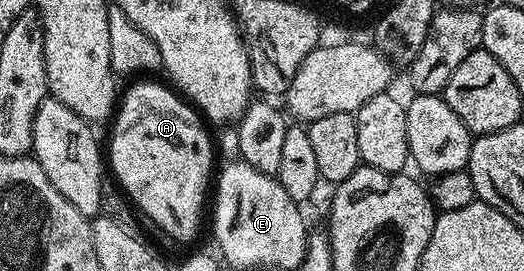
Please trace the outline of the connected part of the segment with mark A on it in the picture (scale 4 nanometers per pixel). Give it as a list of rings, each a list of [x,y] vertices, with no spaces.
[[[137,81],[133,88],[129,92],[124,92],[123,98],[119,103],[119,110],[116,112],[115,120],[117,124],[113,127],[113,140],[110,141],[109,147],[107,143],[107,163],[113,166],[113,175],[121,182],[121,187],[127,194],[133,198],[133,203],[162,231],[165,235],[170,235],[173,239],[178,239],[181,243],[189,243],[197,235],[197,230],[201,227],[201,214],[206,214],[207,211],[207,199],[205,203],[205,190],[210,190],[211,176],[213,171],[213,143],[209,140],[207,132],[201,128],[202,120],[199,118],[198,112],[194,110],[192,106],[176,90],[164,87],[161,83],[149,83],[153,81]]]

